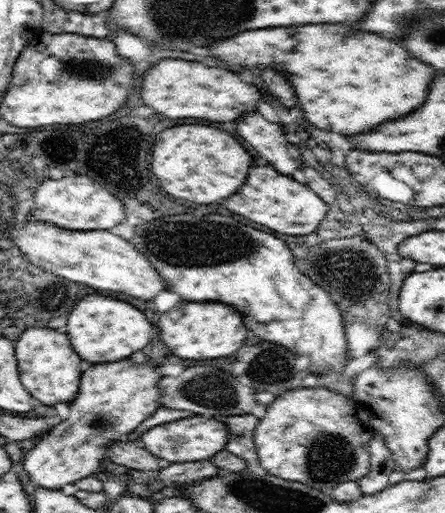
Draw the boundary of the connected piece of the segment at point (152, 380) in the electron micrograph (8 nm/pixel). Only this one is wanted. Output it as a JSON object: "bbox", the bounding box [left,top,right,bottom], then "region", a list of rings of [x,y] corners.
{"bbox":[24,360,162,490],"region":[[[120,360],[112,364],[94,364],[82,374],[82,384],[76,400],[70,406],[70,418],[54,426],[46,433],[44,440],[39,440],[32,449],[26,452],[24,471],[32,482],[46,489],[61,490],[66,484],[76,484],[98,472],[106,460],[106,452],[113,442],[127,436],[144,420],[150,418],[161,406],[161,390],[159,387],[162,378],[160,368],[152,362],[134,364],[130,360]]]}

